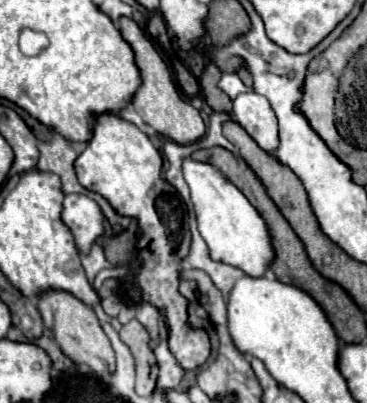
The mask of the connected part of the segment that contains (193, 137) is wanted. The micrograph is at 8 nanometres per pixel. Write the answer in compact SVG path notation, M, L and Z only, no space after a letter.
M120 16L118 18L118 28L120 28L122 38L130 44L130 48L134 52L134 62L140 70L140 80L142 80L142 86L138 86L136 94L132 96L134 110L158 134L162 134L162 136L166 136L166 138L170 138L178 144L190 144L190 142L196 142L198 138L202 138L204 132L206 132L206 126L204 126L204 120L202 120L200 112L196 108L192 108L188 102L182 100L178 88L172 80L172 74L170 74L168 66L164 64L164 60L160 58L156 48L150 44L150 40L144 36L144 32L138 28L138 24L132 18Z

